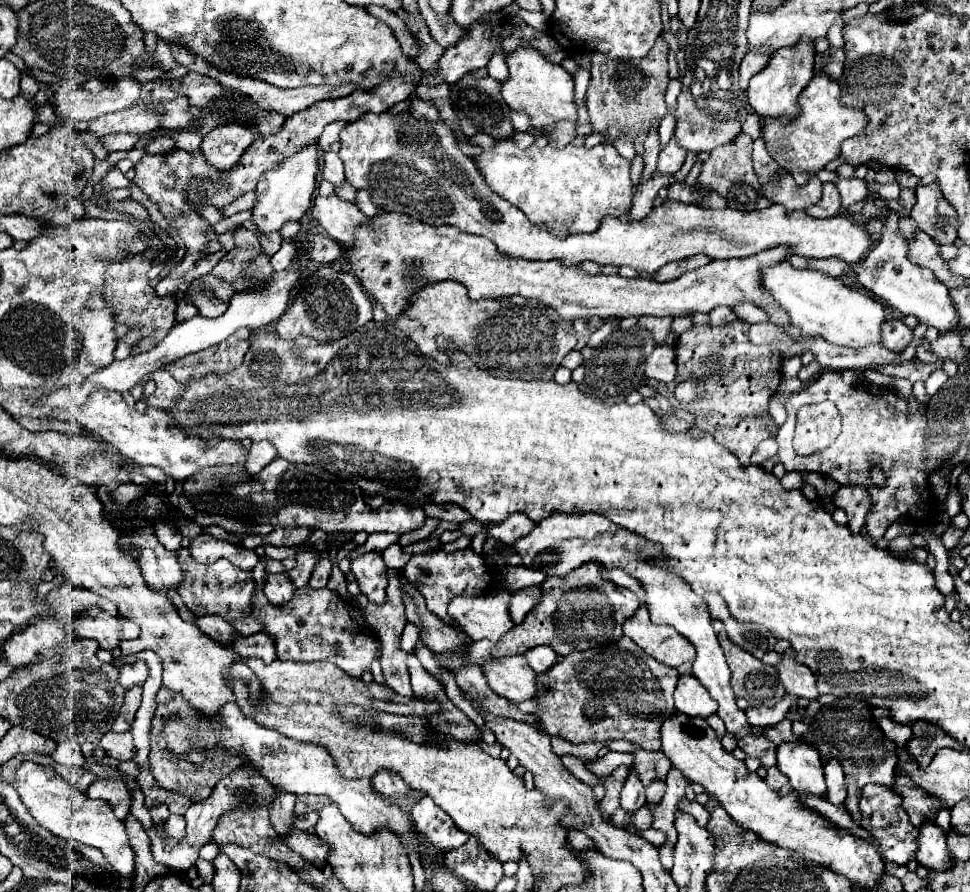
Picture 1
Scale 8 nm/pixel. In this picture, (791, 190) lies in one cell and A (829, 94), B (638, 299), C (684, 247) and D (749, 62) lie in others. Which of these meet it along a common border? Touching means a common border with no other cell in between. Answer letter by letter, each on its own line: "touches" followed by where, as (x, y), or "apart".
A: touches (783, 167)
B: apart
C: touches (785, 208)
D: apart

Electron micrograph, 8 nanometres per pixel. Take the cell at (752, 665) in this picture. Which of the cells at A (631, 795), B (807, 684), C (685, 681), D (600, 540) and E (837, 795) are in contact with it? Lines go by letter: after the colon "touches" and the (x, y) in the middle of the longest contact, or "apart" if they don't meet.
A: apart
B: touches (780, 681)
C: apart
D: touches (724, 657)
E: apart

